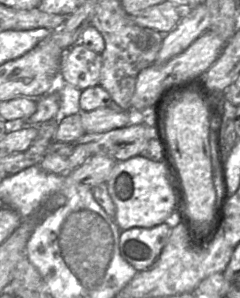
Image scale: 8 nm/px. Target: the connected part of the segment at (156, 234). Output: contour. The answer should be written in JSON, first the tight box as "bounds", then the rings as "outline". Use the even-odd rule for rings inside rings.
{"bounds":[120,222,171,272],"outline":[[[166,222],[151,228],[121,230],[120,254],[138,272],[149,269],[159,258],[170,232],[171,227]]]}

